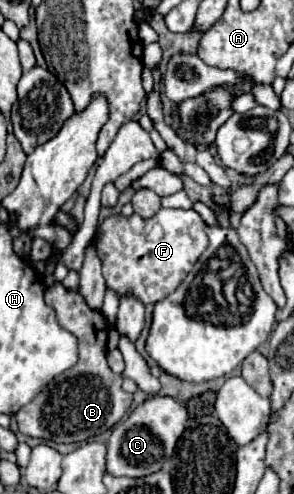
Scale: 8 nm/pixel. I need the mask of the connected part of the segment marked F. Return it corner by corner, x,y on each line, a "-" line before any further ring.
161,208
149,220
143,220
137,214
133,214
131,218
111,216
99,226
97,242
107,286
113,288
119,296
133,294
143,304
155,304
171,294
179,286
179,282
193,270
195,262
207,246
209,240
205,234
205,222
193,208

